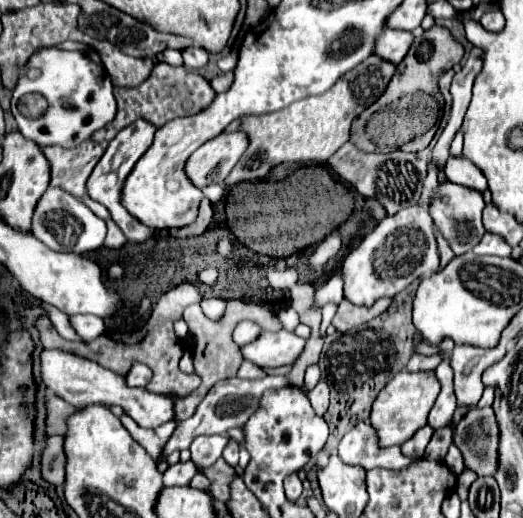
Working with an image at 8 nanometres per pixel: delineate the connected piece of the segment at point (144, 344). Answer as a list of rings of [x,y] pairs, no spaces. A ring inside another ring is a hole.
[[[182,282],[178,284],[176,288],[168,290],[154,306],[148,322],[134,330],[134,332],[114,332],[114,334],[104,334],[104,336],[98,336],[96,340],[92,342],[68,342],[64,338],[58,336],[58,332],[54,330],[52,322],[46,318],[46,316],[38,316],[36,318],[36,330],[38,330],[38,336],[40,336],[40,344],[50,350],[50,348],[56,348],[56,350],[64,350],[64,352],[70,352],[70,354],[80,354],[82,358],[90,358],[92,362],[98,362],[102,368],[108,368],[108,370],[114,370],[116,374],[122,374],[126,376],[130,372],[130,366],[134,362],[142,362],[142,364],[148,364],[154,372],[154,392],[160,390],[160,394],[168,394],[168,392],[174,392],[176,396],[186,396],[190,394],[192,390],[196,390],[200,386],[200,378],[196,374],[186,374],[178,368],[178,362],[182,358],[182,342],[176,338],[174,330],[172,330],[172,324],[176,320],[182,318],[182,312],[186,306],[190,304],[198,304],[202,300],[200,292],[196,286],[192,286],[190,282]]]

